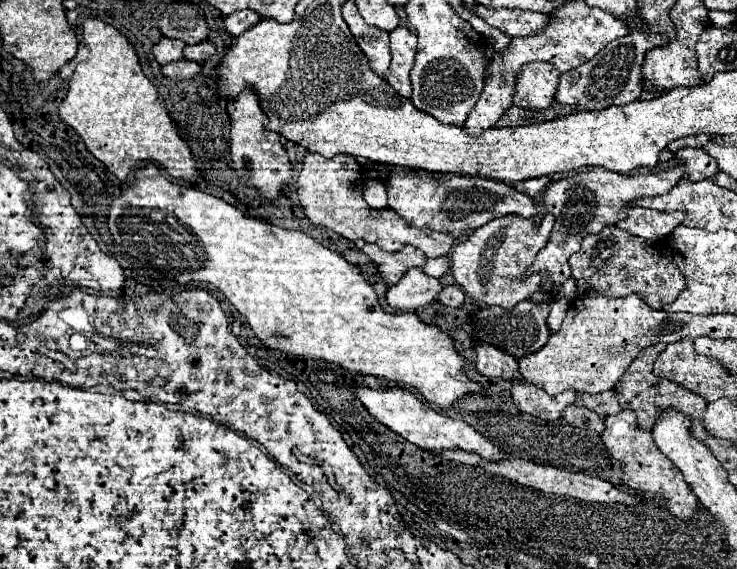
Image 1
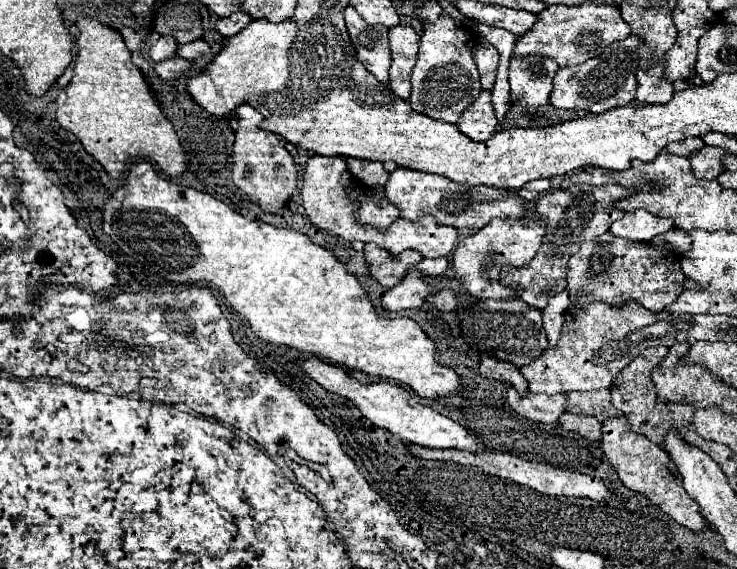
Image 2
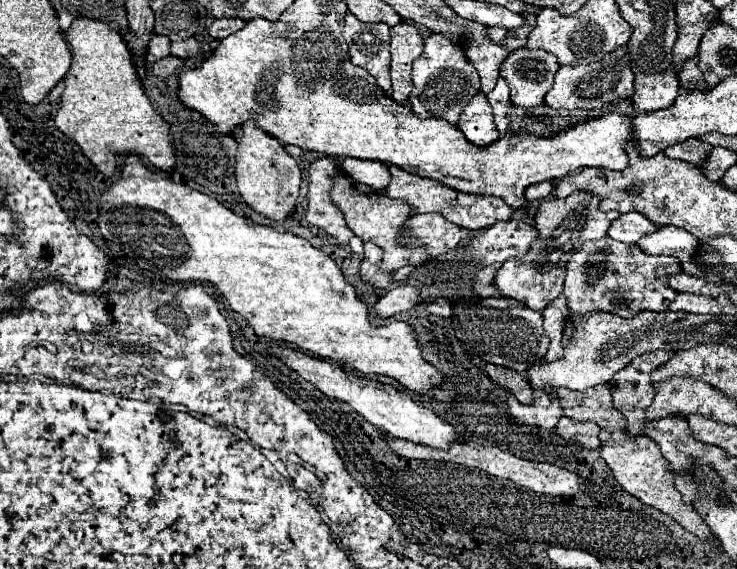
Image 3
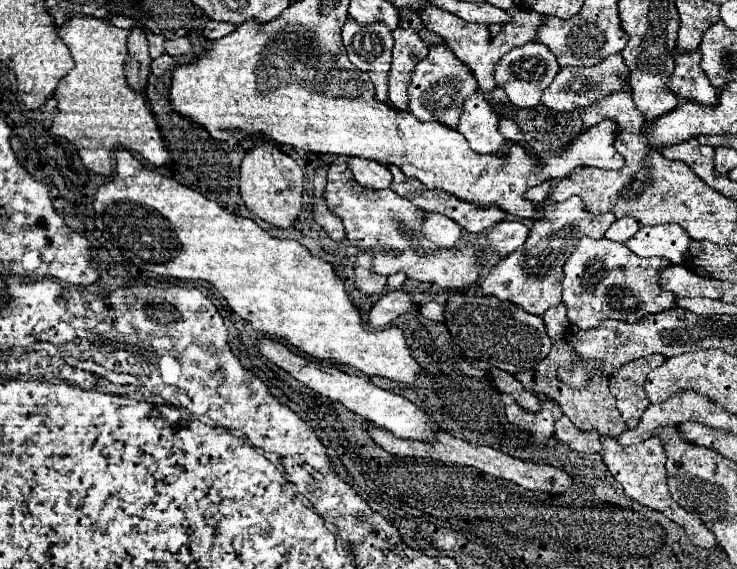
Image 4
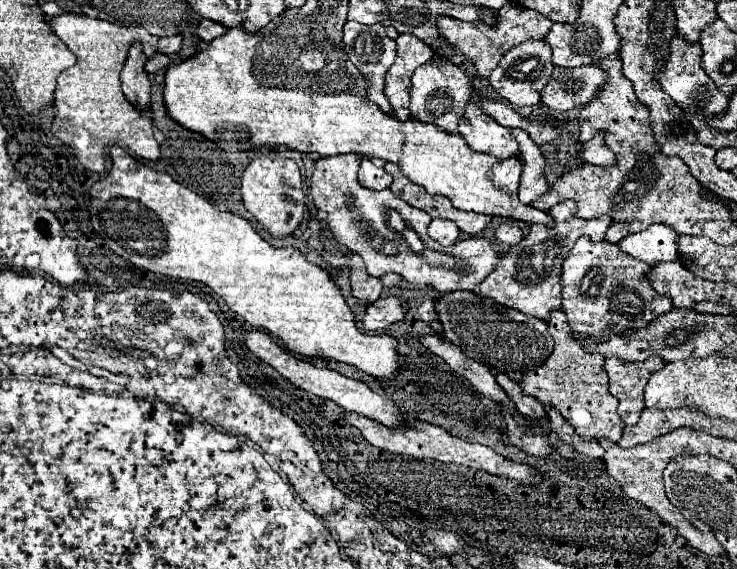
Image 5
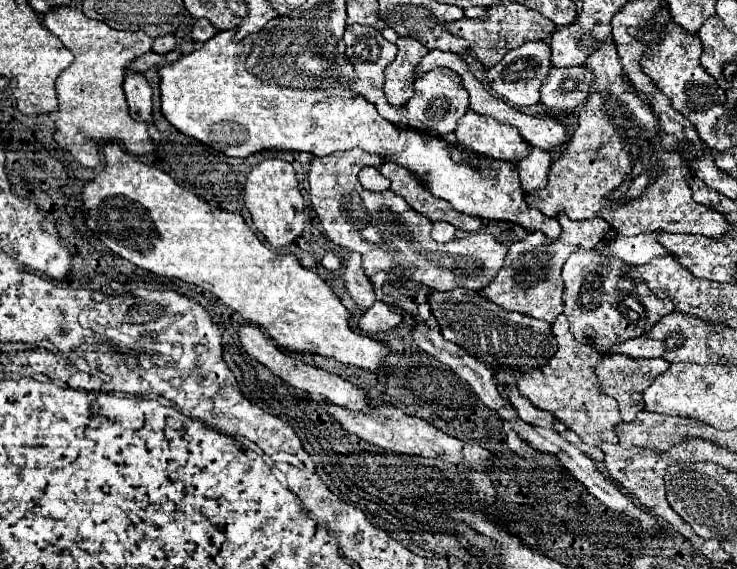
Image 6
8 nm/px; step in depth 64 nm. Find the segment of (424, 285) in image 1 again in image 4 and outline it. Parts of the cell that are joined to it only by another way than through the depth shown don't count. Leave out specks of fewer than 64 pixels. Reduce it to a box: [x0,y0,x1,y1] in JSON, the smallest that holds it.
[368,292,412,328]

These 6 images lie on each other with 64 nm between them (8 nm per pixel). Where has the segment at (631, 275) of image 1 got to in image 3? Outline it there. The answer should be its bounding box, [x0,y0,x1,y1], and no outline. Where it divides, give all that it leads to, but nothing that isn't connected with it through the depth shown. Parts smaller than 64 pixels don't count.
[564,236,680,318]

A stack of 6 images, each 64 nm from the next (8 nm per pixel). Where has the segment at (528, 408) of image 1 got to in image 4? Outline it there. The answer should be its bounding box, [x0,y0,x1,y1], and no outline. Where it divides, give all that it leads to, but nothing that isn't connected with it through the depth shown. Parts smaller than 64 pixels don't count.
[506,400,562,440]

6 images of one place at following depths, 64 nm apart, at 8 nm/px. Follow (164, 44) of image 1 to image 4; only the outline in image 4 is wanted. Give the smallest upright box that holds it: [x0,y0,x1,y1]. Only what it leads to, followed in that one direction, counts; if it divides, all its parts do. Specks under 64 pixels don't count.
[148,32,164,58]

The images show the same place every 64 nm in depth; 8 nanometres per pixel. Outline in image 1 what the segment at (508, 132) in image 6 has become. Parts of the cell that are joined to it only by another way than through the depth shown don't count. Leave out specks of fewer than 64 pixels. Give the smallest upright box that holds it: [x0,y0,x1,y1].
[462,2,628,136]

